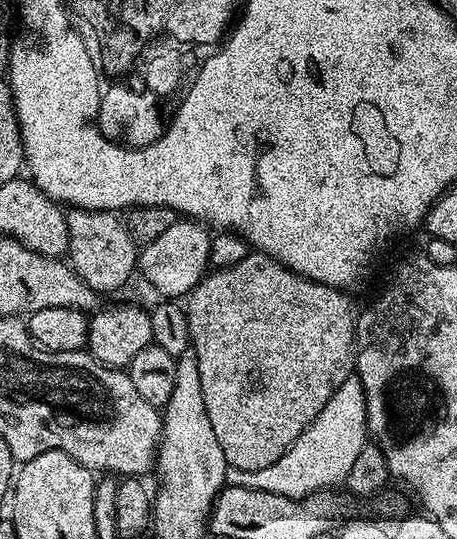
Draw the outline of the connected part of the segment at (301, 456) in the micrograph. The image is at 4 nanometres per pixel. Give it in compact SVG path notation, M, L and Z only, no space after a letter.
M357 374L350 375L332 397L328 405L316 413L316 421L296 437L296 441L286 450L278 463L255 471L227 470L226 481L232 487L260 489L264 493L280 493L289 499L307 499L309 495L329 492L330 487L345 484L356 457L368 442L366 425L366 398L364 385Z

